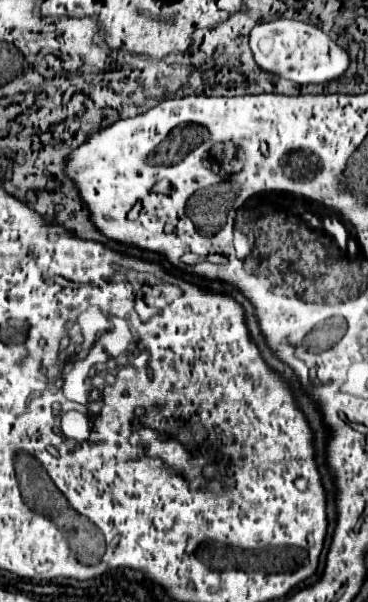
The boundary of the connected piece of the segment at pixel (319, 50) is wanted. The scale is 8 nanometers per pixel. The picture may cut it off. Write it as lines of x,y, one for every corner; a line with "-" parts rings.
276,18
255,25
249,35
249,47
253,51
255,63
263,71
269,71
297,85
327,83
349,67
349,55
339,45
335,45
319,27
294,19

